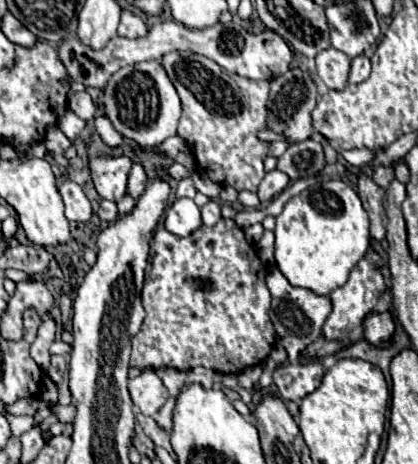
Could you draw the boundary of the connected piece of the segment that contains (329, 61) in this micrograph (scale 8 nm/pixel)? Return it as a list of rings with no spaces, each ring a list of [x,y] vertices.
[[[329,47],[323,53],[315,57],[317,65],[317,77],[329,87],[329,89],[343,89],[347,85],[349,75],[349,63],[351,59],[345,53],[339,53],[337,49]]]

